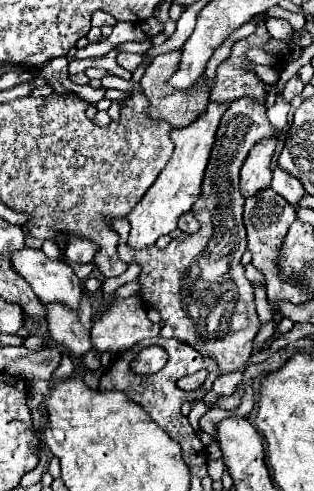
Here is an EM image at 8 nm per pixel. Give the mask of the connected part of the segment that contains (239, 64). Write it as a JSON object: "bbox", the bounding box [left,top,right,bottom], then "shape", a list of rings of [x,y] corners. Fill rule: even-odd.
{"bbox":[211,21,273,103],"shape":[[[259,21],[257,31],[253,35],[237,41],[231,47],[231,57],[225,59],[217,67],[217,81],[211,91],[211,101],[231,103],[241,97],[253,97],[253,99],[265,103],[267,85],[253,71],[249,71],[245,67],[249,65],[247,51],[249,49],[265,49],[271,41],[273,41],[273,37],[269,35],[263,21]]]}

